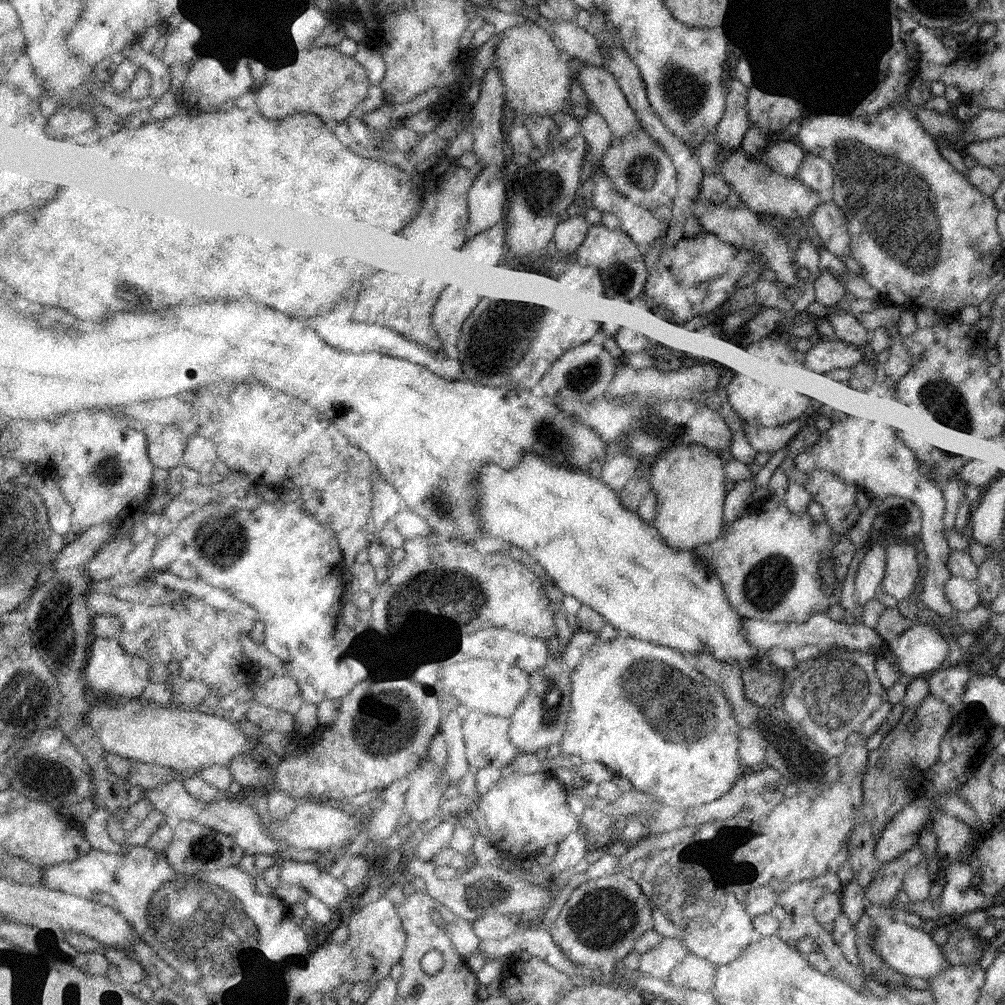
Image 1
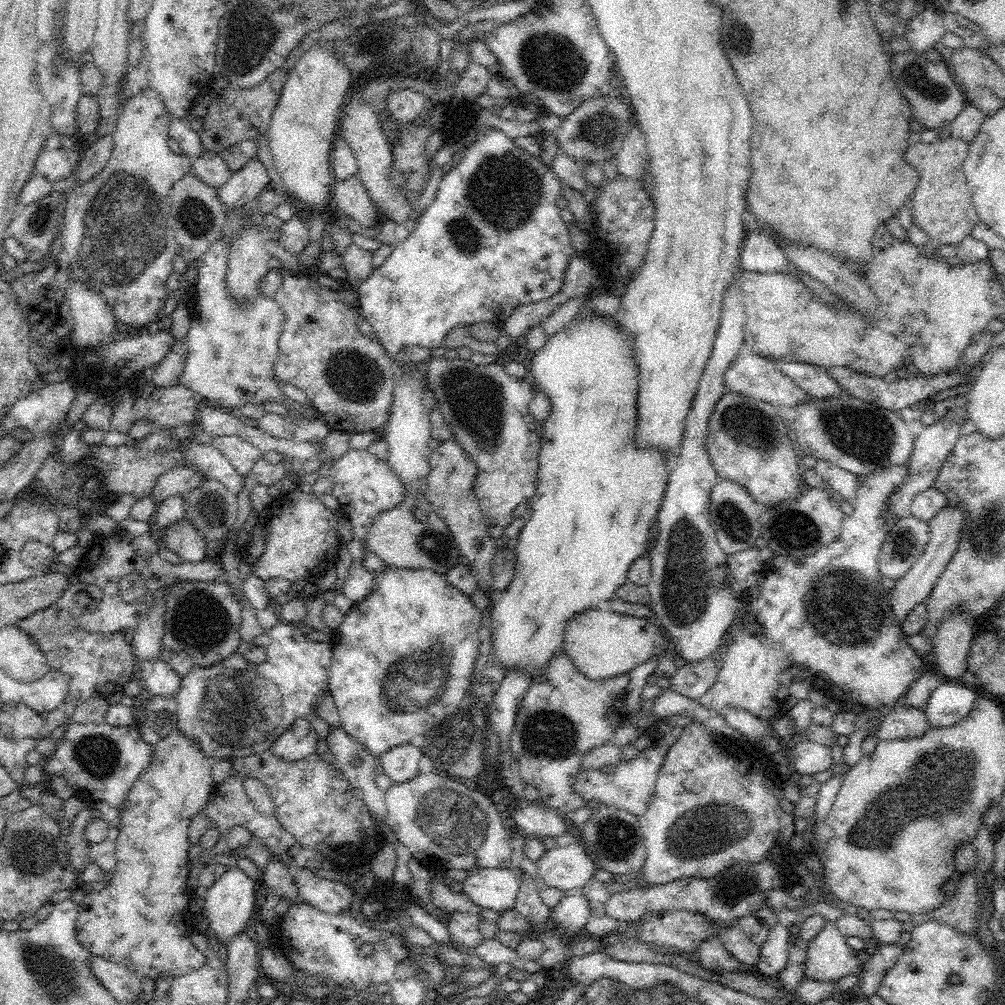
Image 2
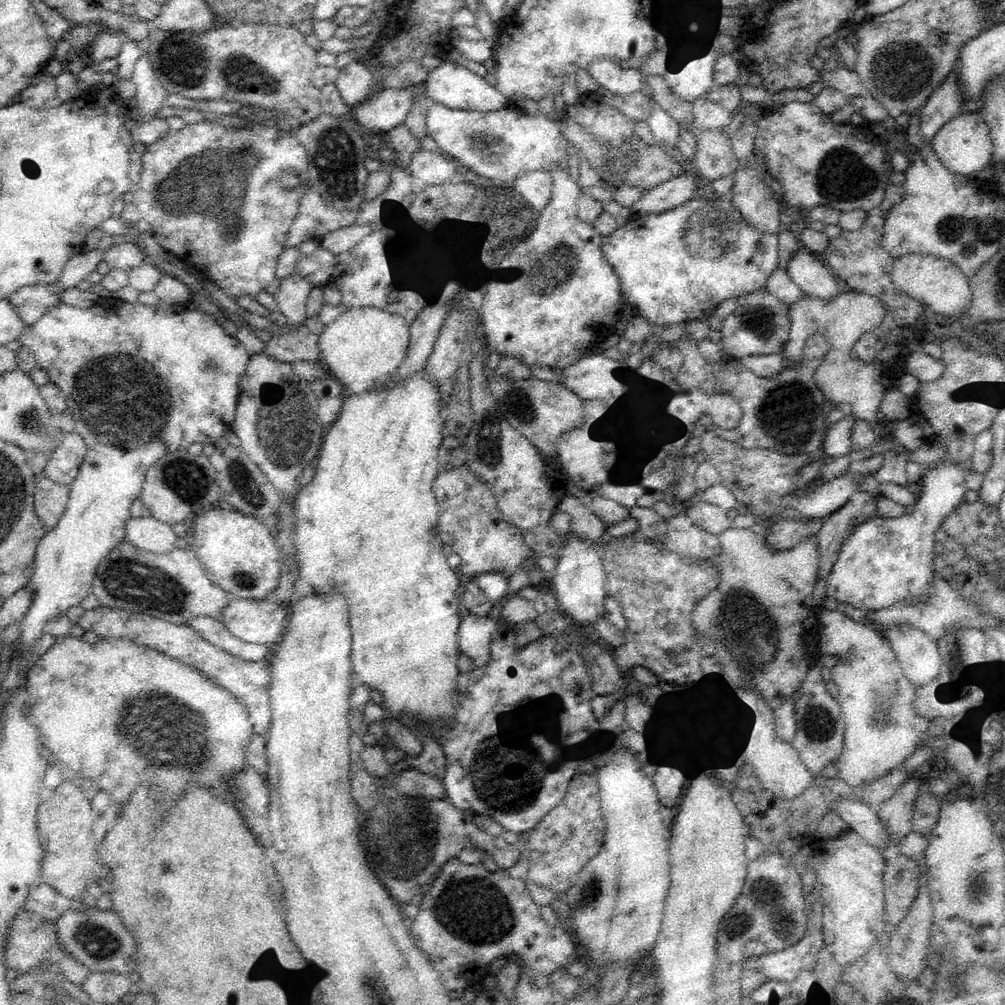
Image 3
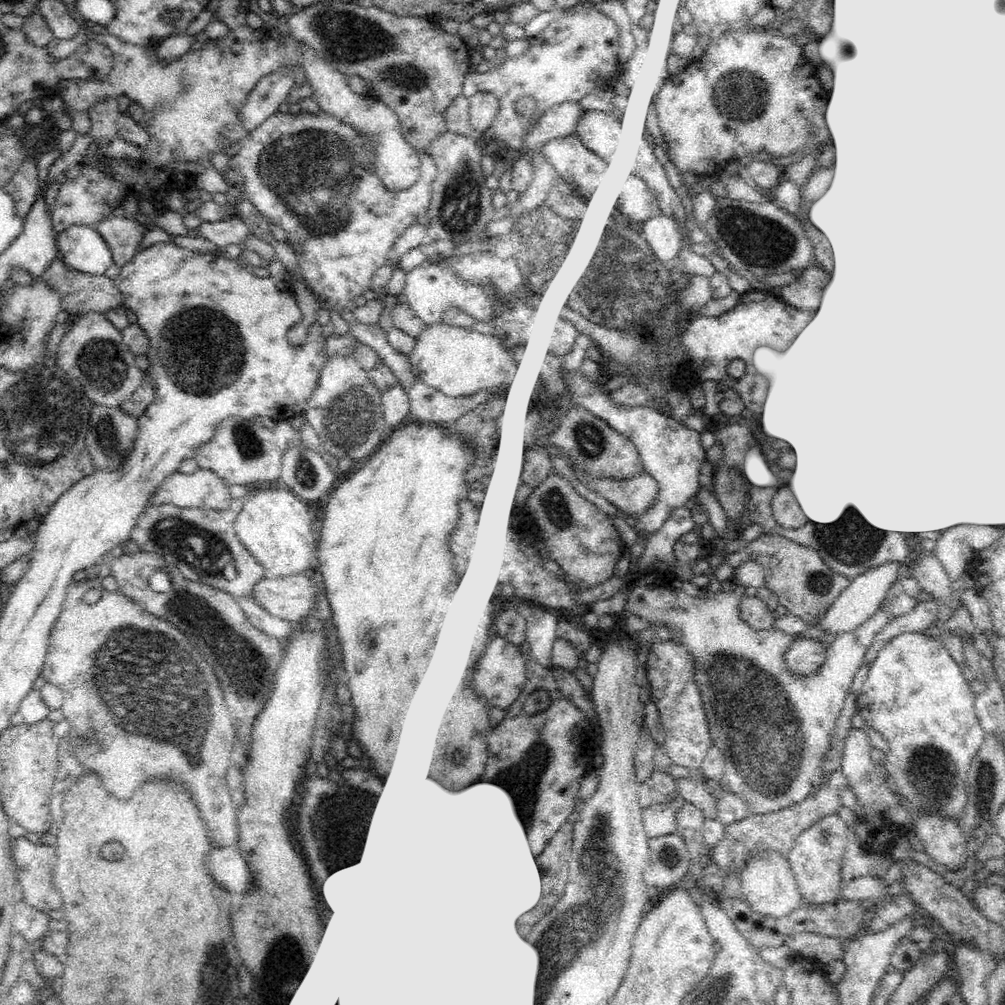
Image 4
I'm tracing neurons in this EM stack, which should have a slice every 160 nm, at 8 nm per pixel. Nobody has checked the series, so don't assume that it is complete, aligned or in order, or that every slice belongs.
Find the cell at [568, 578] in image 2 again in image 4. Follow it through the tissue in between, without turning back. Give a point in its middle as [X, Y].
[392, 588]

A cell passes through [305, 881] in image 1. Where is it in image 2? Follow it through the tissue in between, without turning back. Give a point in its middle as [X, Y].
[166, 373]

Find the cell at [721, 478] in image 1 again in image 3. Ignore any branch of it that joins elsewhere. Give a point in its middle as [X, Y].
[366, 344]

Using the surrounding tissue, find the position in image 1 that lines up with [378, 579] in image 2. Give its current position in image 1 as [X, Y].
[584, 737]

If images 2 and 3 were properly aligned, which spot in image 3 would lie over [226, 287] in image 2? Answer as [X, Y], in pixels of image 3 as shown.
[772, 653]

